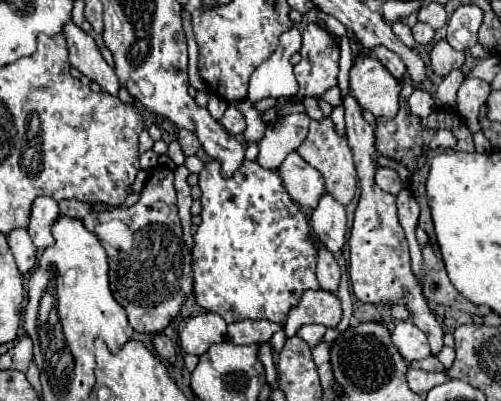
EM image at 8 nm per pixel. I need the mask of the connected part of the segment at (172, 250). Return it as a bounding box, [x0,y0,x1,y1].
[59,167,193,333]

